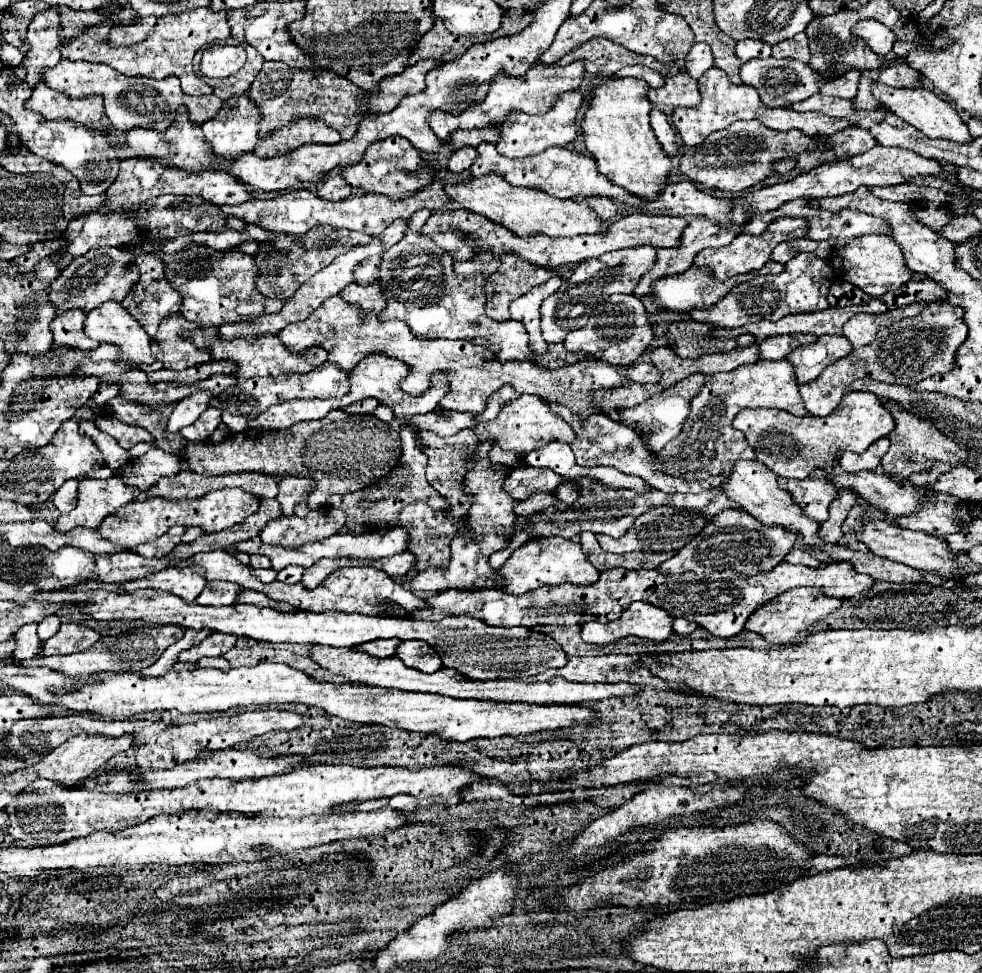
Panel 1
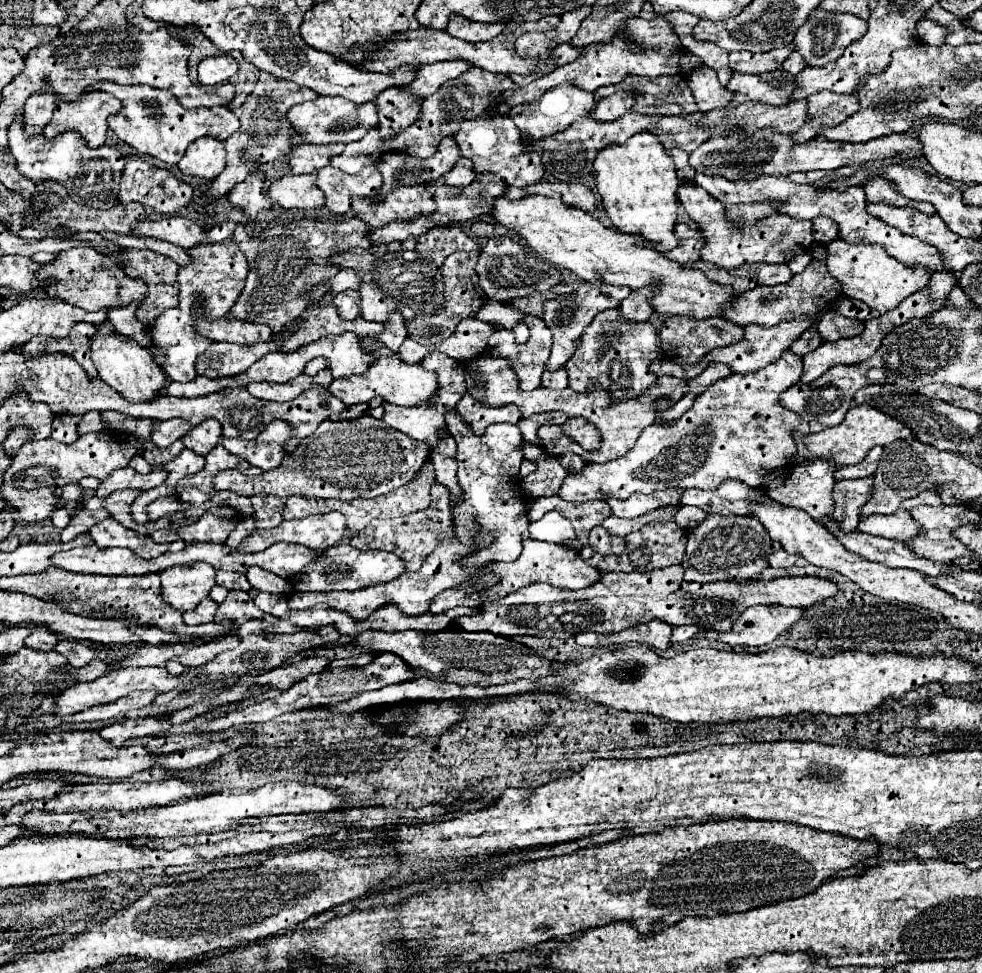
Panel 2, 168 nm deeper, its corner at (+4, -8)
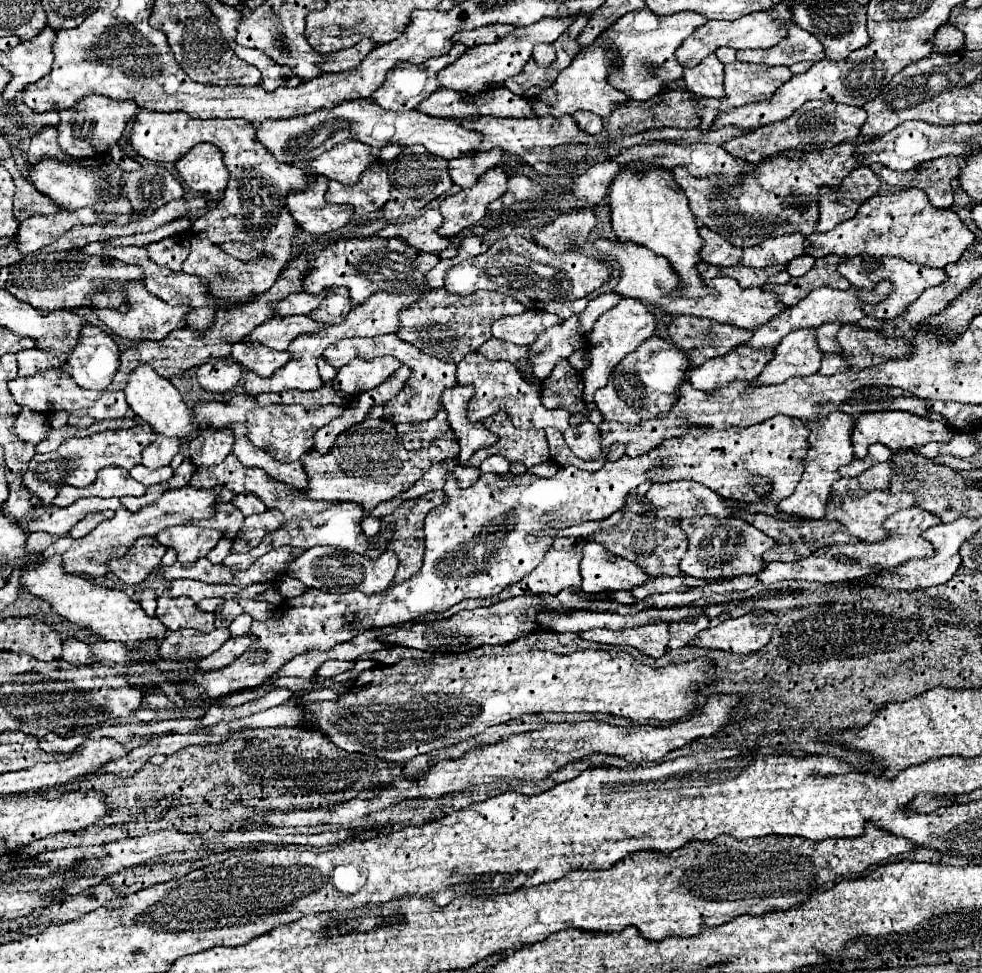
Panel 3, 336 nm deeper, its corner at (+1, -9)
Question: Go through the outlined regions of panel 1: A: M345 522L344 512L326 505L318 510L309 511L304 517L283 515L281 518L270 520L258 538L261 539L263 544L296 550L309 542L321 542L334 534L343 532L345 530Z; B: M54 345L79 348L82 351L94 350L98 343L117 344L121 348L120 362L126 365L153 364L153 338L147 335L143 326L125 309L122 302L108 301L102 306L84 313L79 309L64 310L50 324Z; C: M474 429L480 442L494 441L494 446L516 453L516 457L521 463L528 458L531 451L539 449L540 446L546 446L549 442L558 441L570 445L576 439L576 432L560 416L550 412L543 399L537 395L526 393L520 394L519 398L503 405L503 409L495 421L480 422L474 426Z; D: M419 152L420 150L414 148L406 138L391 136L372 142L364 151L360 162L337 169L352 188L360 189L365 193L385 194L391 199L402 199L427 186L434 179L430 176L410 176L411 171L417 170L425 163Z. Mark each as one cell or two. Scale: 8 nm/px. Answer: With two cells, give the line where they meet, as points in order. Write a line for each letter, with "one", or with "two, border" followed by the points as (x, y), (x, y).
A: one
B: two, border (86, 313), (83, 320), (83, 331), (88, 337), (98, 342)
C: one
D: one

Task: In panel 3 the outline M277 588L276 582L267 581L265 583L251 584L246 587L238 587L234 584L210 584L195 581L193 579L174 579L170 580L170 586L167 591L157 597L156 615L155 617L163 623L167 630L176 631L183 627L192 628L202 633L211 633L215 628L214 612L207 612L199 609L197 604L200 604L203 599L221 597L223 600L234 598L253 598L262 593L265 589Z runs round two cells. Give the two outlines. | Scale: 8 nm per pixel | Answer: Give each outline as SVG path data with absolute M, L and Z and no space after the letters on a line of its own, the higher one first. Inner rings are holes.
M193 579L170 580L167 588L168 594L174 597L189 597L195 604L200 604L203 599L221 597L223 600L234 598L253 598L265 589L277 588L276 582L251 584L246 587L238 587L234 584L210 584L195 581Z
M166 591L157 597L155 617L169 631L181 630L186 627L202 633L211 633L215 628L214 612L199 609L189 597L170 596Z

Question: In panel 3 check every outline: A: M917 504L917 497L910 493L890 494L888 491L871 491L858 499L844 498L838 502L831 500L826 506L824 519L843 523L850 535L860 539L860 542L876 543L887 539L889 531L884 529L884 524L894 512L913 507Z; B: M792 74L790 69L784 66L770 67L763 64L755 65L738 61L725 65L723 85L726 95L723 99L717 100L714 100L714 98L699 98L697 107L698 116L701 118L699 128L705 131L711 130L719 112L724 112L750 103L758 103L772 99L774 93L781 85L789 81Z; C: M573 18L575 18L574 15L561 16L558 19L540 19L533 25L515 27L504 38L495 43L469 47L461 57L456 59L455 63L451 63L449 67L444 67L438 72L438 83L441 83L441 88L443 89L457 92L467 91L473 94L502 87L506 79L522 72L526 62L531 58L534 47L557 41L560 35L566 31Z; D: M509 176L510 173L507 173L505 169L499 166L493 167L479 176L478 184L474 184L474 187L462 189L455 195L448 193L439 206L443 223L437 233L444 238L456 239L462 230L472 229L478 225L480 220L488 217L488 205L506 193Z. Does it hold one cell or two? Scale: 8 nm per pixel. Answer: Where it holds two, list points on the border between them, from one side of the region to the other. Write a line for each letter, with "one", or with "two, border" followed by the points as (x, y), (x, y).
A: one
B: one
C: one
D: one

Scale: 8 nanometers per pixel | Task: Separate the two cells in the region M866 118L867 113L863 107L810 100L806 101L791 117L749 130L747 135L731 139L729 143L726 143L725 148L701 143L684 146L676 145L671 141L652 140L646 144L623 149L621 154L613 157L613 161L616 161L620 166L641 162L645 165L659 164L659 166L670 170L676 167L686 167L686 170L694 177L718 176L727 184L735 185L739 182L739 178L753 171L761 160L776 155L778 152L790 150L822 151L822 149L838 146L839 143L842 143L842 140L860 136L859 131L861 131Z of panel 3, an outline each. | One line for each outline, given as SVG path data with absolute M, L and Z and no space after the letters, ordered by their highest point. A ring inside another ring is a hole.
M822 100L806 101L791 117L771 123L757 129L749 130L747 135L731 139L725 145L734 158L740 158L743 162L759 164L761 160L776 155L778 152L796 151L822 151L838 146L842 140L860 136L862 125L867 118L863 107L846 105L845 103L826 102Z
M652 140L646 144L634 145L627 149L623 149L621 154L615 155L613 161L620 166L629 165L635 162L645 163L645 165L659 164L666 169L675 169L676 167L686 167L686 170L697 178L707 178L718 176L725 180L727 184L735 185L739 182L739 178L750 173L755 169L755 164L743 162L740 158L734 158L725 148L710 144L693 144L693 145L676 145L671 141Z

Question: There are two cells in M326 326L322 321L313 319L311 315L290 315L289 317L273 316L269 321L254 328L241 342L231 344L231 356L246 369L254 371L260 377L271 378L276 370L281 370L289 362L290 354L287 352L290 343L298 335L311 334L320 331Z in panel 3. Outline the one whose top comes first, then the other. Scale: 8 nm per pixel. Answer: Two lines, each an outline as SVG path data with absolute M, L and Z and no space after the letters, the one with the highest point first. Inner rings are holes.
M290 315L281 318L273 316L269 321L254 328L244 341L264 344L278 352L284 352L298 335L318 332L324 326L326 325L322 321L313 319L311 315Z
M244 340L231 344L231 356L244 368L266 378L271 378L290 359L287 351L278 352L267 345L247 343Z

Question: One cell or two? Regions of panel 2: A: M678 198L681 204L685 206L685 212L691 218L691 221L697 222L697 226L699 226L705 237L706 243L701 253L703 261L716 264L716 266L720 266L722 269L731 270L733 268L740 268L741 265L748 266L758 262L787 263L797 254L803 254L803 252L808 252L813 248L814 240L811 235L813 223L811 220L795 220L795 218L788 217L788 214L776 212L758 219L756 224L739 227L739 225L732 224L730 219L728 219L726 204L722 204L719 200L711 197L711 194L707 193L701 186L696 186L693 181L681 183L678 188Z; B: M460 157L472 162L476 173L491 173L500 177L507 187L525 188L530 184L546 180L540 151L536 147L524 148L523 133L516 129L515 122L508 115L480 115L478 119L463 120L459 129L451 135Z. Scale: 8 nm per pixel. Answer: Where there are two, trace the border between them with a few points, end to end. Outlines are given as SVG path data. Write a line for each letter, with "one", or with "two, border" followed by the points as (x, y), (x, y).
A: one
B: one

